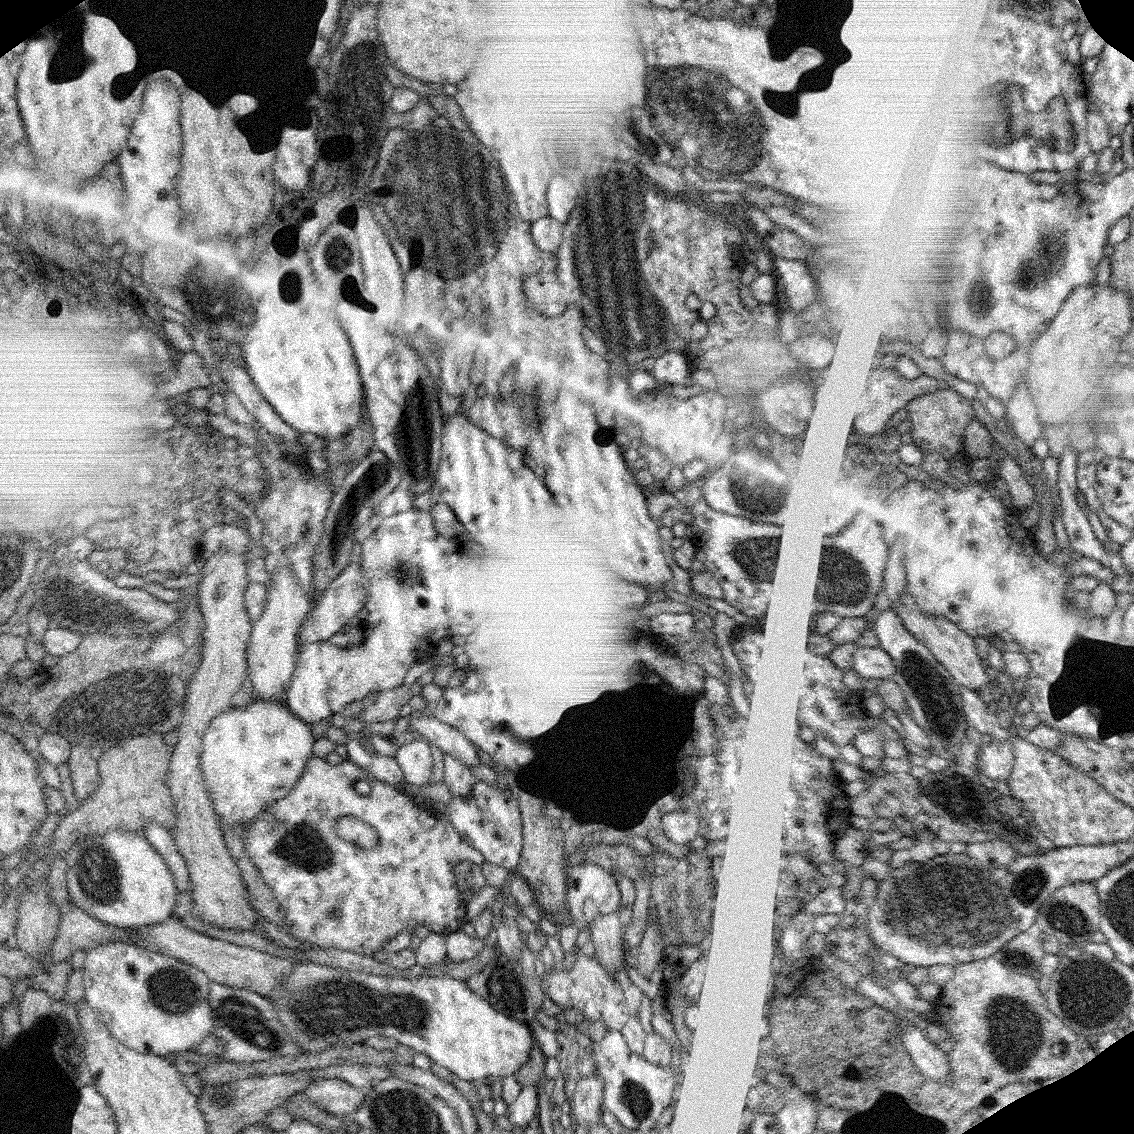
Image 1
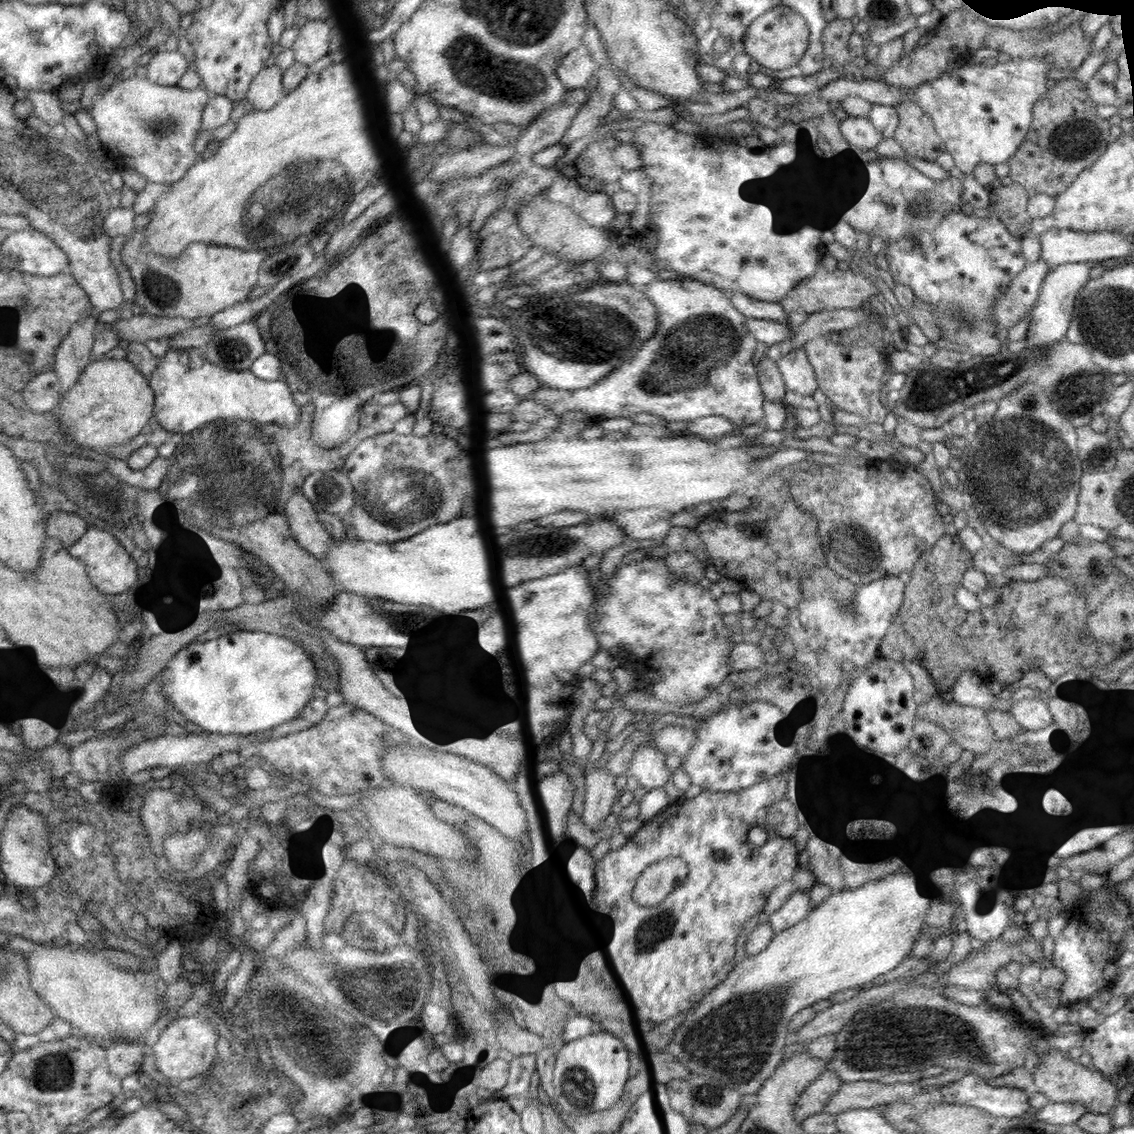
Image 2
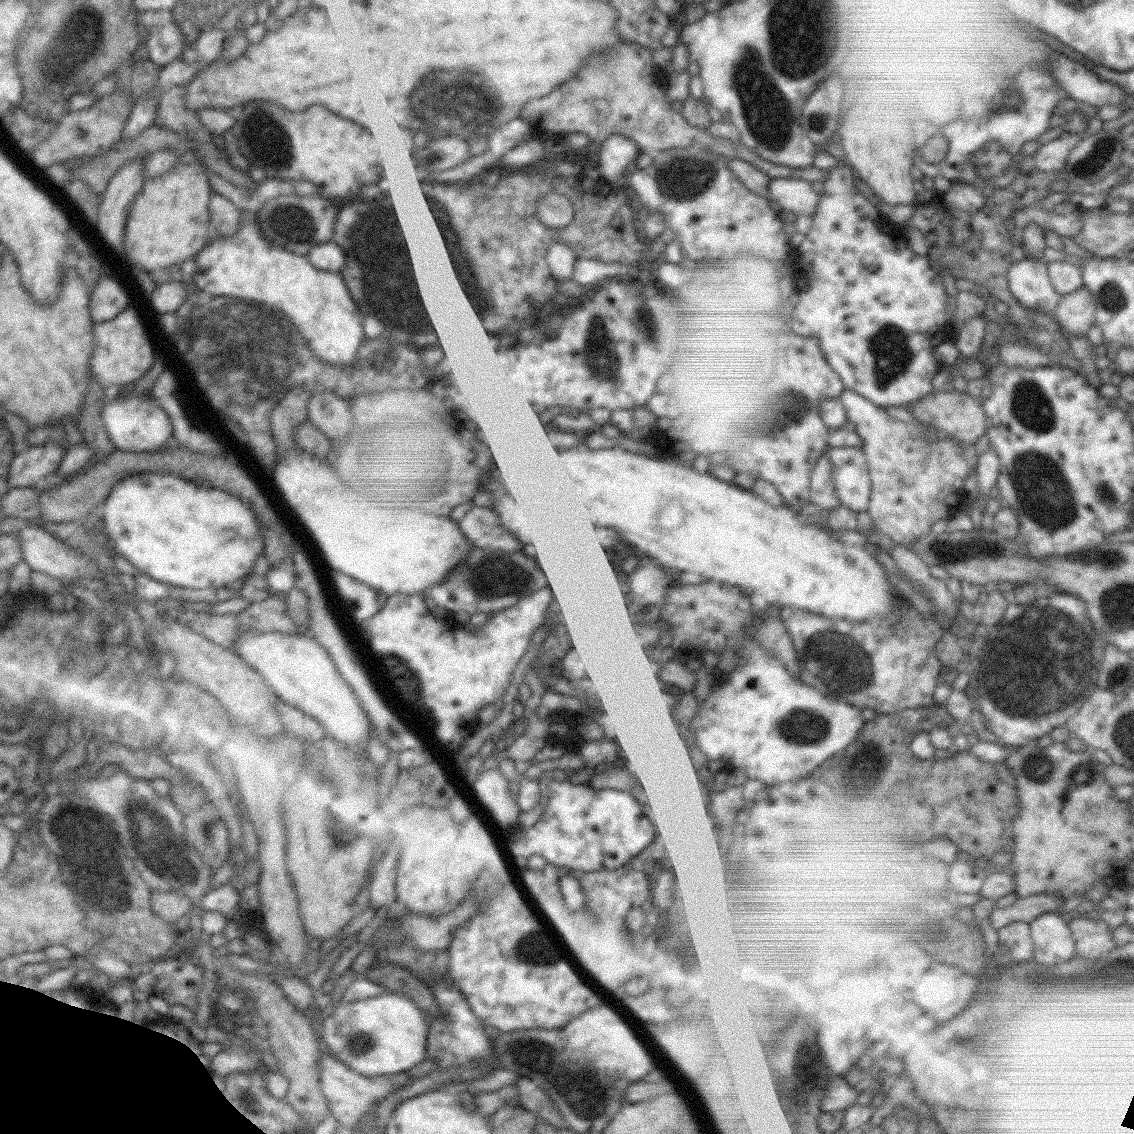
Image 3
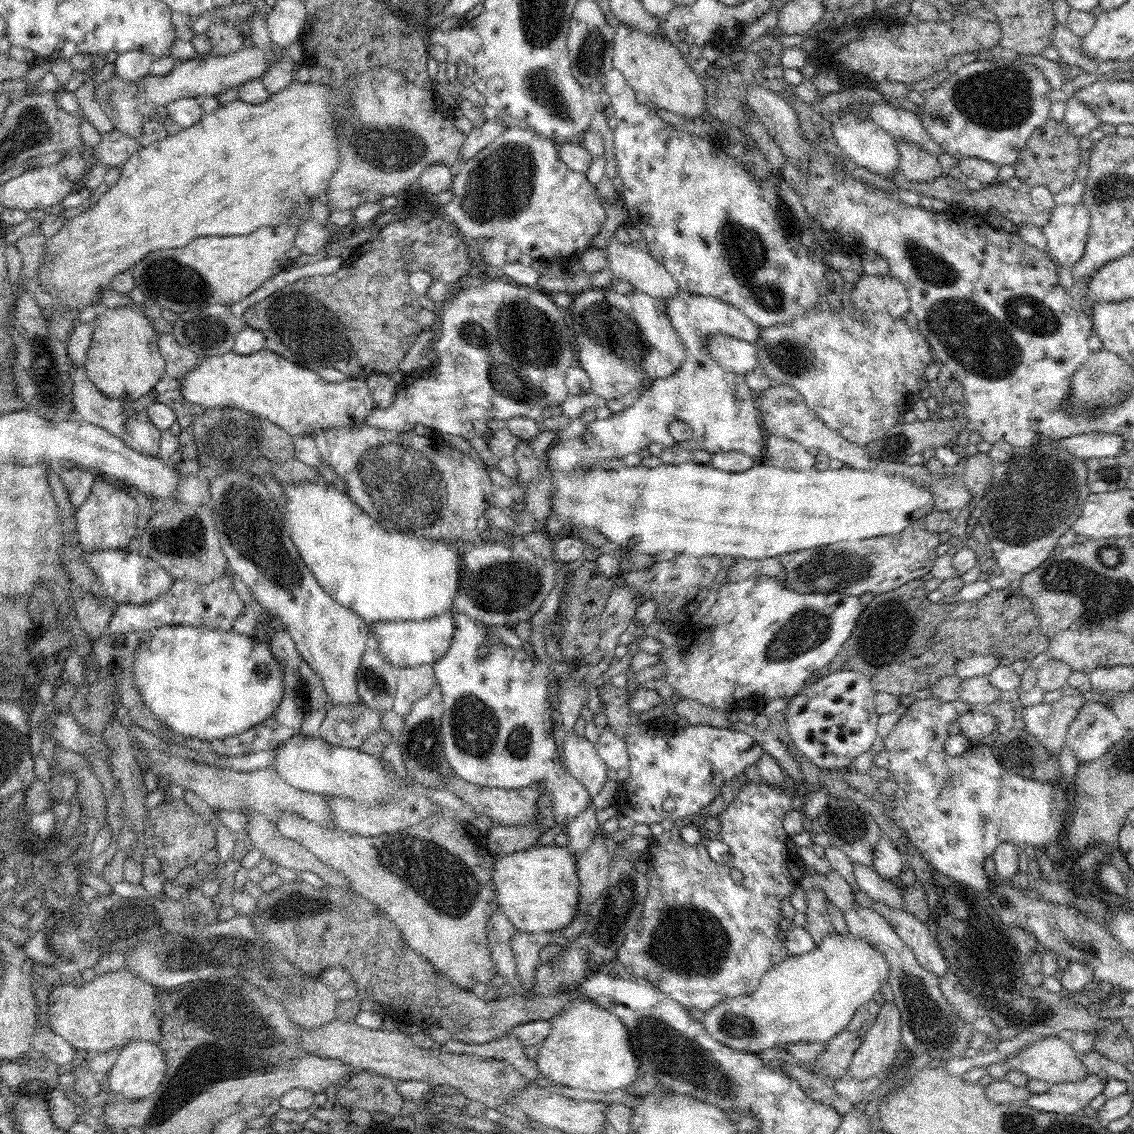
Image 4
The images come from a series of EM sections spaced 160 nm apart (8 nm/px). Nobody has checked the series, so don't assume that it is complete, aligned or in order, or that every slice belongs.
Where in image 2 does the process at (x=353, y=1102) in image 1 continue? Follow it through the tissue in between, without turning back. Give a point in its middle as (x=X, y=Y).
(x=812, y=1100)

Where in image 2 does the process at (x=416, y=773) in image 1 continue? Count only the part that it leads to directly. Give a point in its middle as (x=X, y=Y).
(x=648, y=765)

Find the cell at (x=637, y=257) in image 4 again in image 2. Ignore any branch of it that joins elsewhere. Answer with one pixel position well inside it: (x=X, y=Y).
(x=552, y=228)

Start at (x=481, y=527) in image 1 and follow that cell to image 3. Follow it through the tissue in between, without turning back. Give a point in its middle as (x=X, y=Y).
(x=408, y=552)

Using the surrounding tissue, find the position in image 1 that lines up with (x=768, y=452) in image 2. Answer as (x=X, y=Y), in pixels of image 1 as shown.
(x=726, y=649)

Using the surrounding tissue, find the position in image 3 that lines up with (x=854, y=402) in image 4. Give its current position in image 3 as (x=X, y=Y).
(x=902, y=487)

